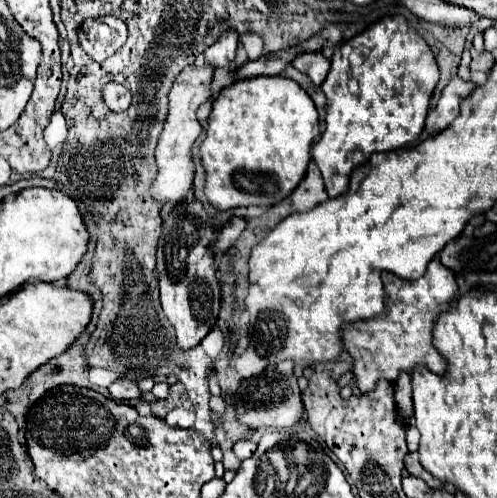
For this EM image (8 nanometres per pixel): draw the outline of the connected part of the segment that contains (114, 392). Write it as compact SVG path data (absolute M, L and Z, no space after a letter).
M126 377L122 379L116 379L110 387L108 387L110 395L114 399L120 399L120 401L130 401L130 399L140 399L142 397L142 391L138 389L138 383L136 381L130 381Z

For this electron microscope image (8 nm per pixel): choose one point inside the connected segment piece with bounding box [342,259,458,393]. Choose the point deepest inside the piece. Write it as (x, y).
(400, 338)

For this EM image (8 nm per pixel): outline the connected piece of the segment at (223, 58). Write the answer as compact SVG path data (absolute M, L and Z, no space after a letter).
M230 29L230 31L222 33L222 37L214 45L210 45L210 49L206 49L204 61L214 67L230 65L236 57L236 45L238 45L238 33L234 29Z

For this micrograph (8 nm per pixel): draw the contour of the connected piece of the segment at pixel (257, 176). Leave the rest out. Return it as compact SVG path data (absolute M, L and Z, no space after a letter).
M258 75L224 87L212 103L206 137L200 145L208 201L220 211L280 203L306 175L312 139L318 133L320 121L314 101L284 75Z

